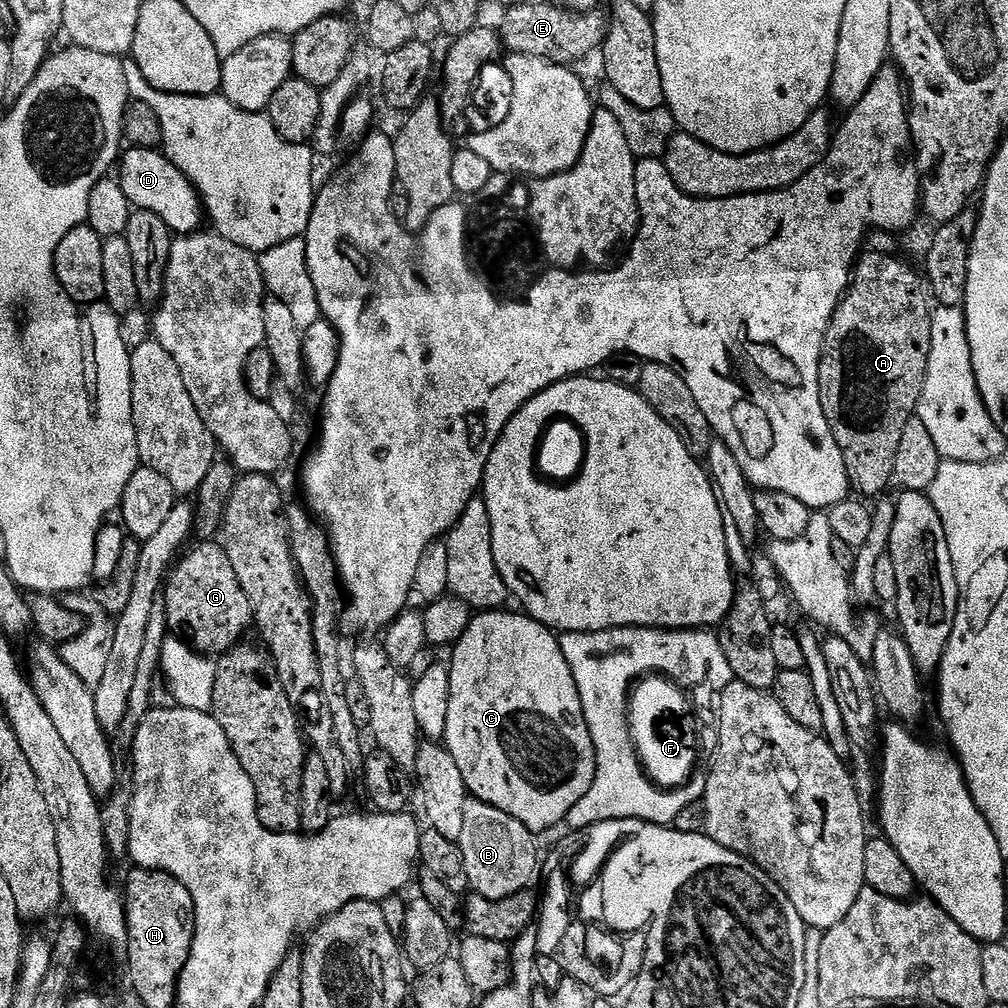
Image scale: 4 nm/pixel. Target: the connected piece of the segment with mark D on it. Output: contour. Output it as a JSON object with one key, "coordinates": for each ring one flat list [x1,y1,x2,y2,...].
{"coordinates":[[129,147,119,161,118,179,133,209,158,214,158,218,162,218,162,222,166,222,166,226,171,228,173,233,194,232,203,225,200,223,205,223,206,213,200,193,188,181,186,174,182,174,182,170,178,170,178,166,168,160,163,151]]}

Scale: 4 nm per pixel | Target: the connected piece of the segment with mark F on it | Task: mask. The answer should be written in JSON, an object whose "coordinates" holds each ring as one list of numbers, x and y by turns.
{"coordinates":[[637,671,630,678,630,690,624,694,624,732,628,732,628,744,634,749,639,777,645,779,648,788,657,794,673,793,676,788,688,783,696,764,696,720,692,717,692,708,684,697,684,688,672,684,666,678,650,678,650,674]]}

